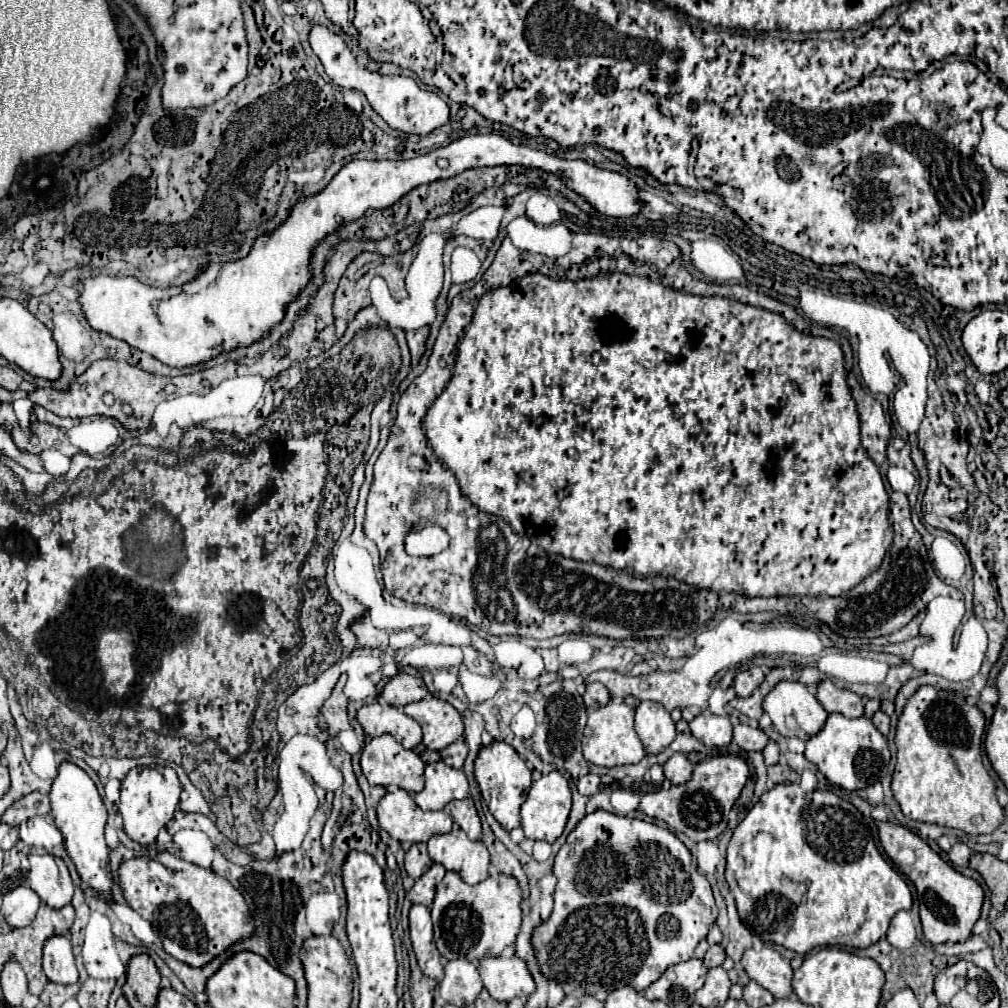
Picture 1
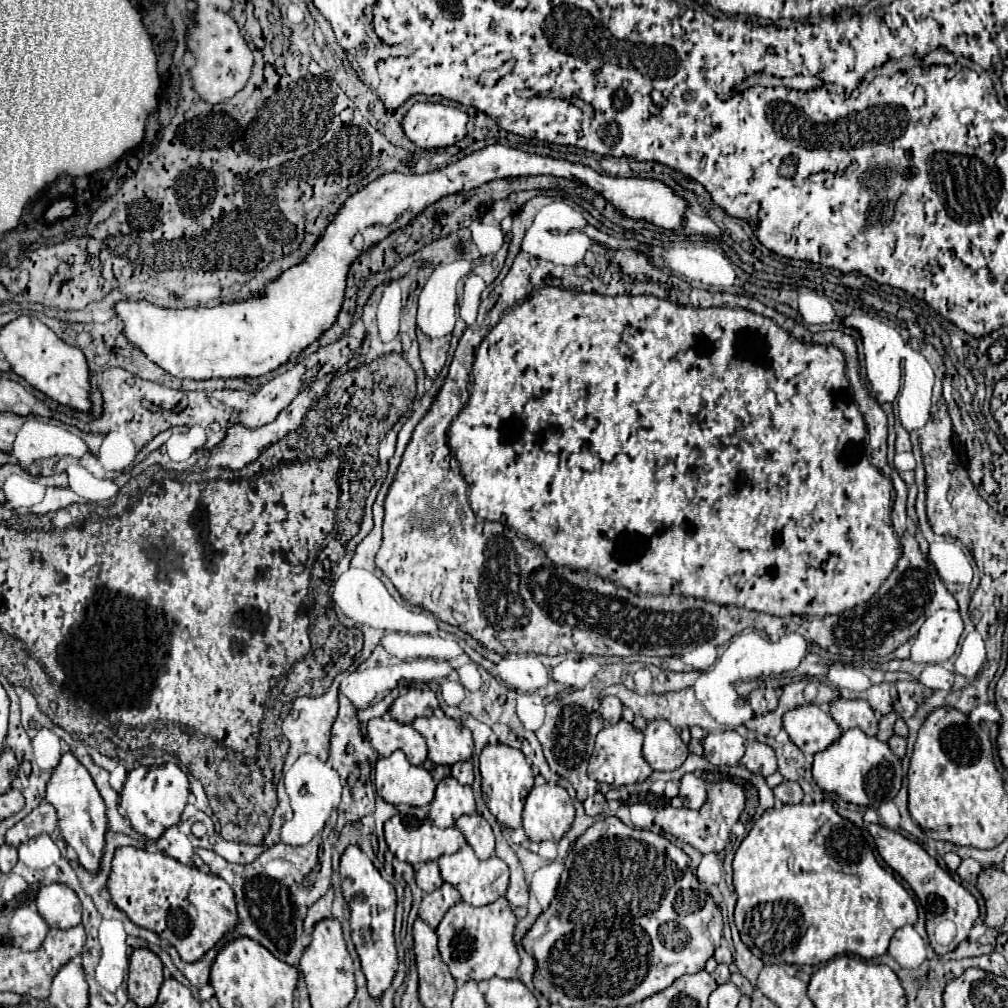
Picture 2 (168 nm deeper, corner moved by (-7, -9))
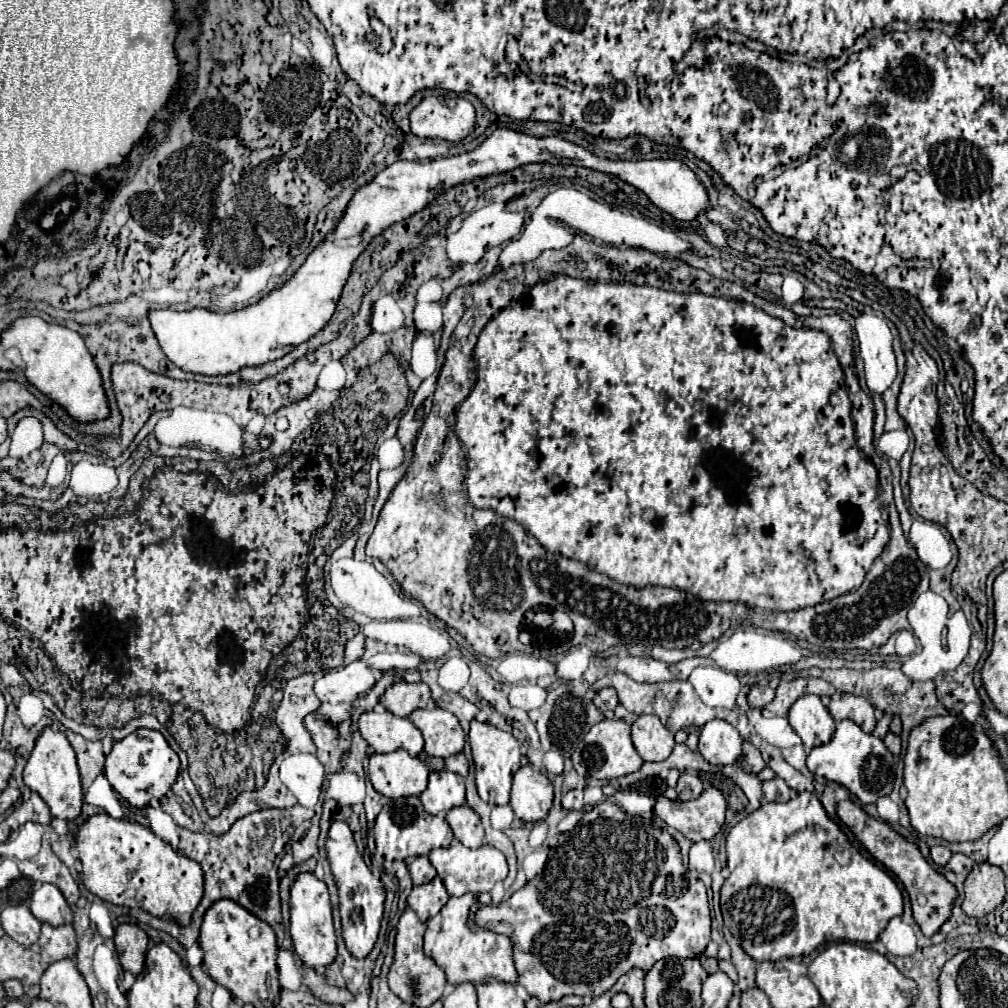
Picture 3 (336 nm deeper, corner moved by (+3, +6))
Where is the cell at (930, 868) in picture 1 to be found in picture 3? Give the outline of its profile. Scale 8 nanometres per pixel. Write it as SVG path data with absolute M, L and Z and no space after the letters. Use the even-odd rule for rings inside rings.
M850 800L838 802L838 816L844 824L850 826L850 830L864 844L864 848L898 876L898 880L904 884L906 892L910 894L914 920L918 922L924 936L928 936L928 938L934 936L940 930L940 926L950 918L954 900L958 896L958 890L954 888L954 884L950 884L940 872L936 872L926 862L926 858L922 856L922 852L918 850L918 846L914 842L908 842L904 836L900 836L888 822L882 822L882 820L878 822L876 818L868 816L858 804L854 804Z

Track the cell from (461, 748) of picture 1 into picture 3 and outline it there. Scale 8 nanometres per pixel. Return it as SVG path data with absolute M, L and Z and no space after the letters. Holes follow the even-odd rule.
M462 752L456 754L456 756L448 756L444 762L446 762L446 770L456 772L460 776L466 776L468 774L468 762L466 762L466 756Z

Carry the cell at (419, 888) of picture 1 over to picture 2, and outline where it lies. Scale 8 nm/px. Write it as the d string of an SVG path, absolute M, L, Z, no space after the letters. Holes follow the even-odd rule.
M444 883L440 889L424 895L424 899L420 903L420 919L424 923L428 923L432 929L436 929L438 923L442 921L444 913L458 901L460 901L458 891L454 887L450 887L450 883Z

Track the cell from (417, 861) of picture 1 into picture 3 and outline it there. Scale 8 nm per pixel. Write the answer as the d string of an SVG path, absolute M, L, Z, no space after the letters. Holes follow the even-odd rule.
M416 856L410 864L408 864L408 870L412 874L412 882L414 884L426 884L430 882L434 876L436 876L436 870L432 868L428 856Z

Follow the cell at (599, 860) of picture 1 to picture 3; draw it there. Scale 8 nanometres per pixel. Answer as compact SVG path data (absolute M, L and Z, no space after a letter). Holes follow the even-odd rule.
M606 800L598 806L594 806L590 812L586 812L582 816L582 820L574 826L574 830L560 834L558 844L550 850L548 854L548 862L542 870L542 874L538 874L534 880L530 880L522 890L514 892L506 902L500 904L500 908L496 906L482 906L476 914L476 922L492 932L500 932L506 934L512 942L514 948L514 964L516 964L516 972L518 972L518 984L522 984L528 994L536 996L540 1002L552 1002L552 1000L560 1000L566 994L576 994L582 998L594 998L600 996L604 992L608 992L616 980L620 976L624 976L626 972L630 972L632 968L640 968L644 972L648 972L656 960L662 958L696 958L704 952L706 944L711 940L711 917L710 908L708 908L708 898L706 898L706 886L700 882L690 882L688 880L688 872L682 864L682 856L680 856L680 848L676 846L676 840L664 830L658 828L654 822L650 822L648 826L642 824L640 816L628 816L624 814L614 802ZM646 874L652 874L654 880L650 884L650 896L646 898Z

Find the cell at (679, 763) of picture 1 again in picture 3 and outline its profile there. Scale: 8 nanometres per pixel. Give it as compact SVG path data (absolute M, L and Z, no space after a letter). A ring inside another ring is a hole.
M690 770L682 772L678 778L678 784L676 784L676 792L678 792L678 800L682 800L682 802L694 800L702 792L702 780Z

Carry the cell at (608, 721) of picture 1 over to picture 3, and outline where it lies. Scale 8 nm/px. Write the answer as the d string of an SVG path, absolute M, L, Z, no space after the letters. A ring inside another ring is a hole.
M604 718L602 722L590 728L584 742L586 742L586 750L582 750L578 756L572 756L574 768L582 776L590 776L598 780L612 780L612 778L620 778L620 776L636 772L644 762L630 740L630 724L626 720Z

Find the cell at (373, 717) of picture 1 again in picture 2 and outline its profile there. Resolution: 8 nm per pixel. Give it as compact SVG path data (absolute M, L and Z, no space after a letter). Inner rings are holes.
M378 717L368 721L368 741L378 751L380 757L388 757L396 749L404 751L412 765L422 765L426 761L426 741L412 725L402 725L390 717Z

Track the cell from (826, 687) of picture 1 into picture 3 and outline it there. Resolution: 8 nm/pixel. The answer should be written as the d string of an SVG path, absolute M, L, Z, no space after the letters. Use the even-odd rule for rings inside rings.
M846 692L840 694L840 696L834 696L834 698L830 698L828 712L832 714L832 718L836 722L846 720L846 718L856 722L864 732L872 732L874 726L876 726L874 708L862 696L852 696L852 694L846 694Z

